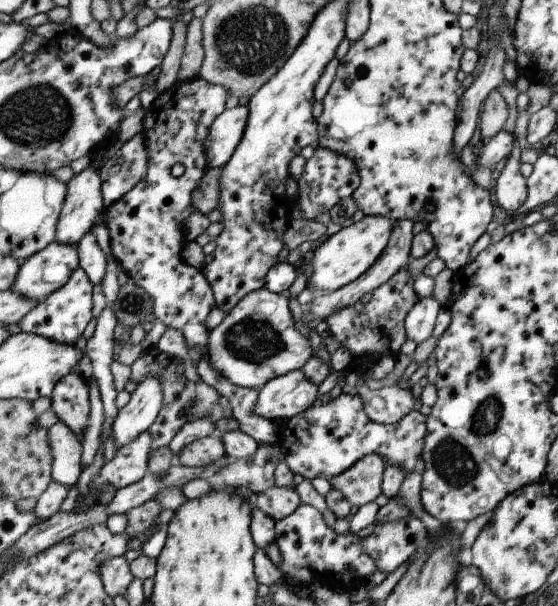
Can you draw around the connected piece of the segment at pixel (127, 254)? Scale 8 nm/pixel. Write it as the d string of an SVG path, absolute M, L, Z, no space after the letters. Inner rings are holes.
M203 78L191 80L189 83L177 83L171 92L161 94L159 100L151 108L145 110L143 119L143 134L145 135L146 148L149 156L148 170L144 178L118 202L104 210L104 224L110 232L111 254L138 286L141 286L154 301L154 314L166 327L181 331L187 349L197 348L201 356L196 364L200 379L213 386L223 397L226 397L232 407L233 416L239 422L240 430L249 434L257 443L261 442L270 447L278 444L280 440L280 426L275 421L269 421L254 414L259 397L259 390L238 386L228 380L223 373L214 368L210 358L210 336L213 332L207 328L207 318L211 310L216 308L214 289L203 270L189 266L183 262L181 252L185 244L183 236L183 222L191 216L191 212L197 211L191 198L198 188L199 182L206 176L210 166L206 162L206 149L204 143L208 138L211 126L215 120L226 112L225 104L229 100L230 93L220 85L209 83ZM175 164L184 167L184 173L179 178L173 176Z

